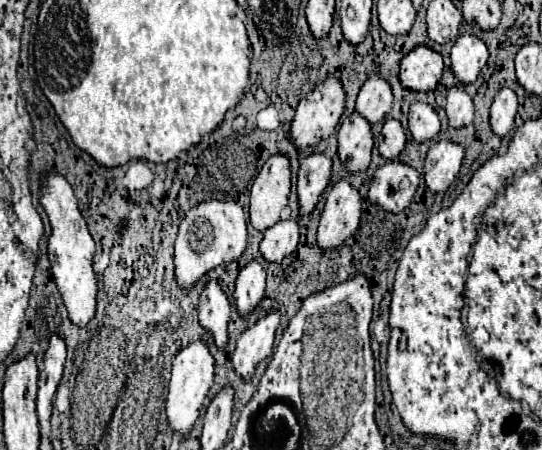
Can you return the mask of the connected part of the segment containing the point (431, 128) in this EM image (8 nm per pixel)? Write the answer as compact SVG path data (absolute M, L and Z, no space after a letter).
M414 102L410 106L410 114L408 114L408 128L416 142L426 142L426 140L432 140L434 136L438 136L440 118L430 104Z

